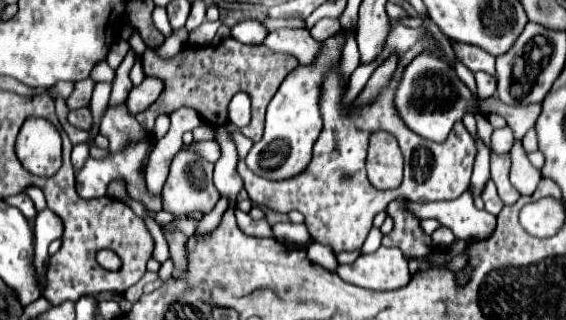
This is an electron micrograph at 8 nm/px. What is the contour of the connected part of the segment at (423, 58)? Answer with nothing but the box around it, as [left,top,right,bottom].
[395,53,541,143]

